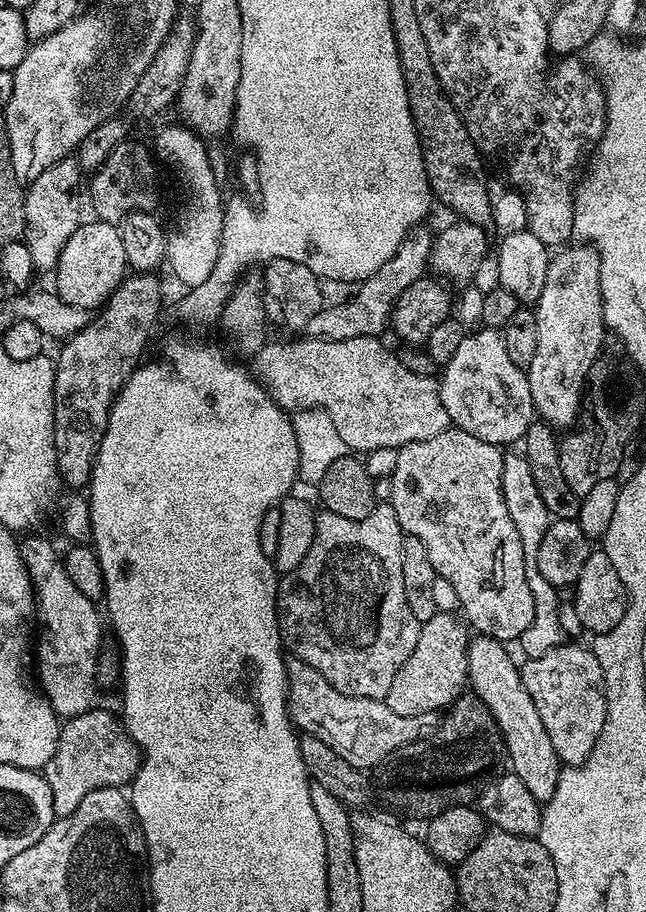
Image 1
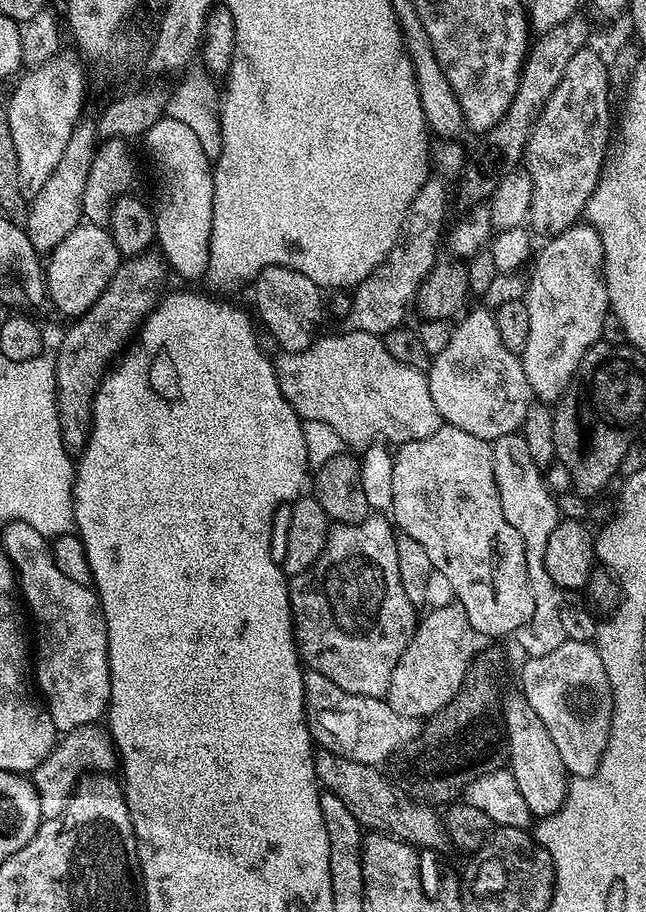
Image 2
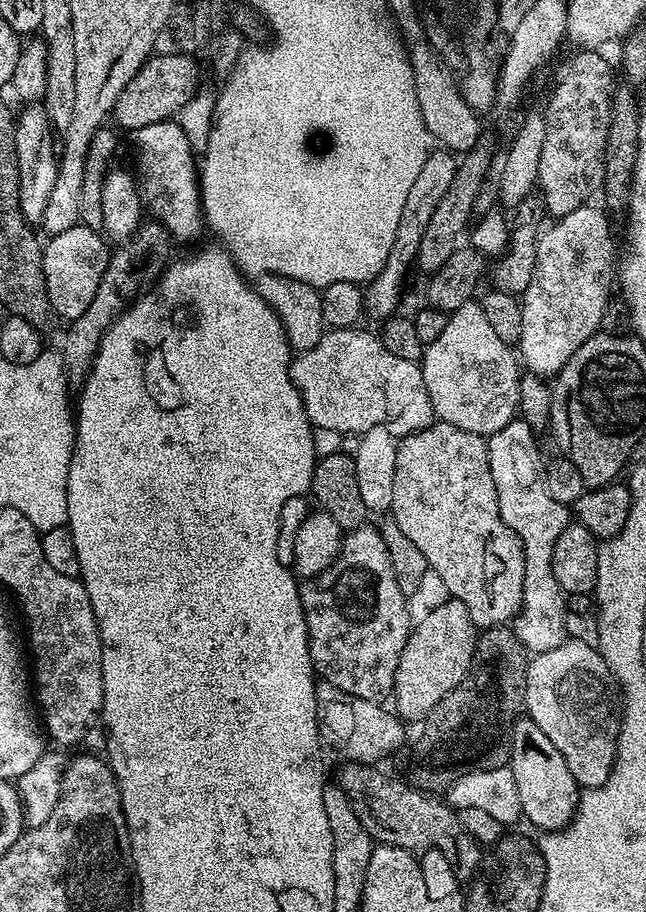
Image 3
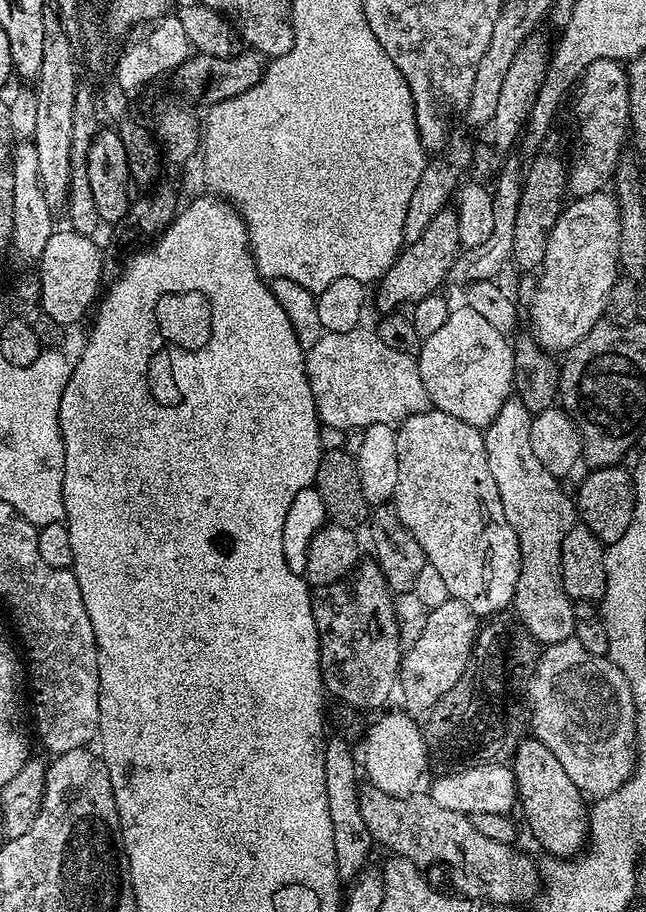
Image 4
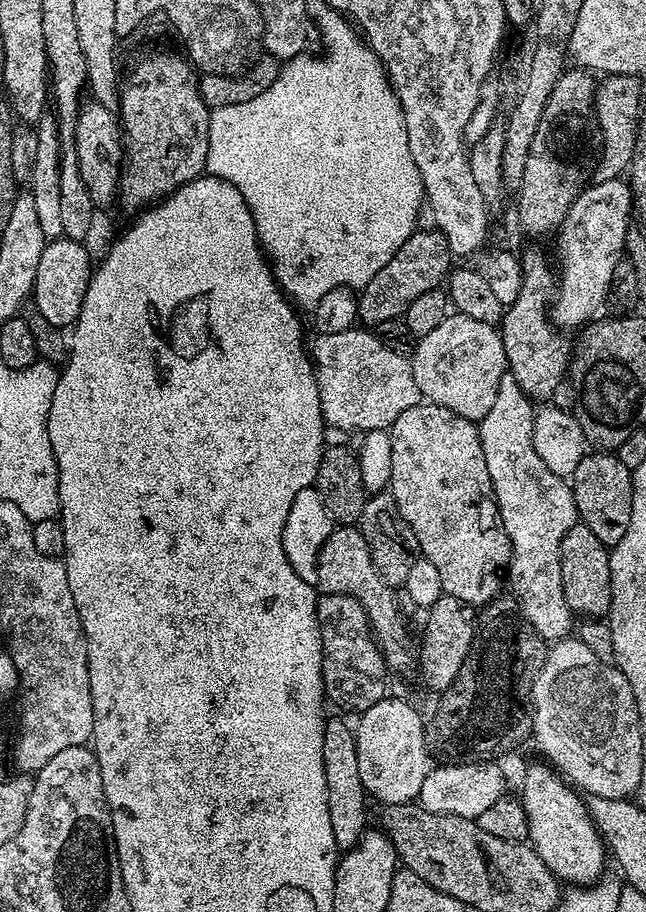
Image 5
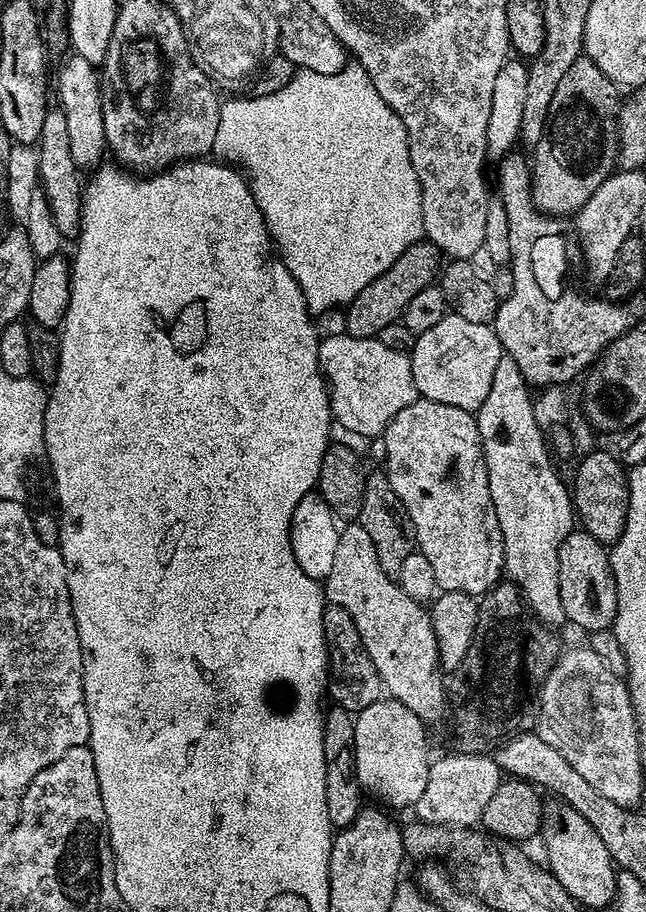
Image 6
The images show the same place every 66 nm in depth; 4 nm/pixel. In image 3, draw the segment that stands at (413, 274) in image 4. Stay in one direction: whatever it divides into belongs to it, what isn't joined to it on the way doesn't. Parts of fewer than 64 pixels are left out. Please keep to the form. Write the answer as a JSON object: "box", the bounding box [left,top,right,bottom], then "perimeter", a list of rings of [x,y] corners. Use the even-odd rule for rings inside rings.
{"box":[415,138,496,274],"perimeter":[[[482,138],[459,159],[455,176],[438,203],[438,207],[432,213],[430,223],[426,226],[426,232],[422,237],[415,260],[418,270],[420,268],[425,274],[436,272],[461,245],[463,241],[461,238],[463,234],[465,237],[474,216],[476,195],[488,177],[489,168],[495,155],[496,148],[493,144],[487,138]]]}

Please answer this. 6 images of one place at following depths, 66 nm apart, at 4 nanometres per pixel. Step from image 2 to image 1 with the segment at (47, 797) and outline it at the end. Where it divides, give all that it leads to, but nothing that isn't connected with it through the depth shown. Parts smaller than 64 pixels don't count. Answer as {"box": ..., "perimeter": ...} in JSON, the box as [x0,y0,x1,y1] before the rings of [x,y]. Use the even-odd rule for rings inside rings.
{"box":[42,706,142,817],"perimeter":[[[97,706],[91,708],[86,714],[71,717],[61,727],[58,750],[54,750],[54,758],[50,758],[50,762],[42,769],[44,781],[50,786],[50,794],[54,798],[54,810],[57,817],[74,814],[74,810],[78,810],[78,802],[82,802],[82,798],[86,798],[86,794],[90,794],[90,790],[123,789],[125,786],[131,785],[132,779],[136,776],[142,763],[142,749],[128,737],[117,713],[112,712],[107,712],[103,706]]]}

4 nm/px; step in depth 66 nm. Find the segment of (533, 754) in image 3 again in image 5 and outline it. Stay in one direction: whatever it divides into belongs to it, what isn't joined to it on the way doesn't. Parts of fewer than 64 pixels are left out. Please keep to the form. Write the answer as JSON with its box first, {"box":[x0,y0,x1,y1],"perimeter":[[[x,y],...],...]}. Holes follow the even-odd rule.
{"box":[518,762,606,886],"perimeter":[[[539,762],[532,764],[524,772],[524,781],[520,784],[518,799],[524,805],[528,815],[528,840],[530,847],[550,866],[557,880],[568,886],[591,886],[605,875],[604,854],[606,858],[606,845],[592,816],[588,813],[585,797],[573,785],[569,784],[551,764]]]}

